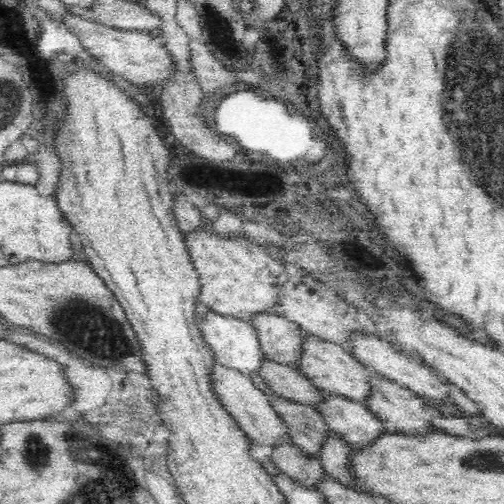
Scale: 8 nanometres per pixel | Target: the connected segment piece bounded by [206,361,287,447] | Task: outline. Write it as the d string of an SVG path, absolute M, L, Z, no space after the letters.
M214 361L210 366L210 372L206 372L206 375L210 379L210 389L212 389L217 402L222 405L222 409L232 417L232 421L238 425L238 429L244 434L248 432L248 436L254 442L270 444L272 447L272 444L287 439L286 427L278 419L278 415L274 414L268 396L254 386L250 374Z

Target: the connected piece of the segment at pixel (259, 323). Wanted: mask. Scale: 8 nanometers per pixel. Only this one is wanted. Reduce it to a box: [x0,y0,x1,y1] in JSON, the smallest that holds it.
[248,310,300,365]

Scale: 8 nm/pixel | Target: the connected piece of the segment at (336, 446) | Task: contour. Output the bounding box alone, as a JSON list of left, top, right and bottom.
[315,431,352,486]

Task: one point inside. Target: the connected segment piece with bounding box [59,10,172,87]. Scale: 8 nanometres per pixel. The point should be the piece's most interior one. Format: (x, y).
(138, 57)

